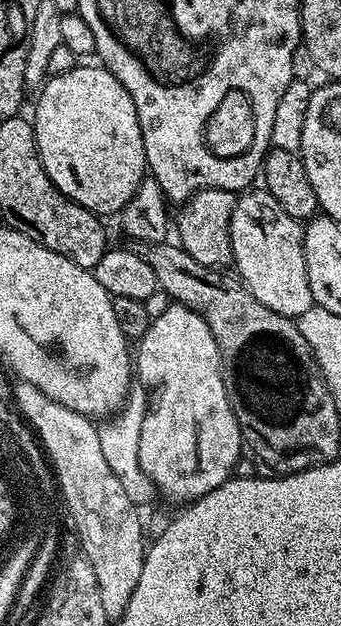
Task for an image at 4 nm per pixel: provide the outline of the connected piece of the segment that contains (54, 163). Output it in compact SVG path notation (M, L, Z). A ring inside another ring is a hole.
M87 64L51 77L38 90L35 142L49 179L70 201L96 215L119 215L149 173L141 123L119 80L108 69Z

